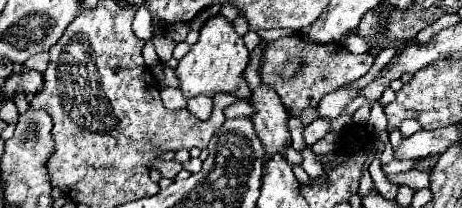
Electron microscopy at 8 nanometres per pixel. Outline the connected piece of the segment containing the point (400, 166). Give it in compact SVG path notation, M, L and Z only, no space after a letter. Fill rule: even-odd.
M394 159L391 161L391 163L386 164L383 167L384 170L390 170L390 173L400 173L400 172L406 172L414 168L415 164L420 159L411 159L411 160L397 160Z

